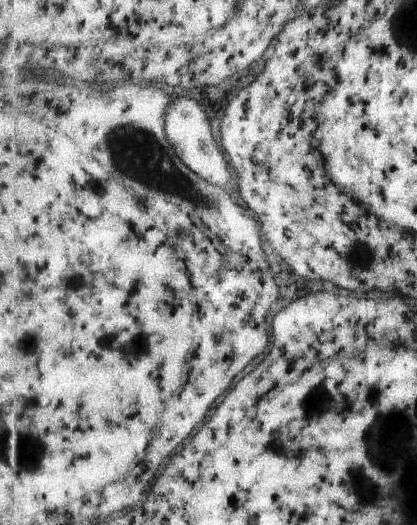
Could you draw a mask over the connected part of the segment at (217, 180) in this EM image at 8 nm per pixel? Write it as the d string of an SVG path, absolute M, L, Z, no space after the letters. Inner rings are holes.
M189 97L175 99L167 109L165 121L167 121L165 131L167 131L169 141L175 146L179 157L184 160L192 171L205 179L209 179L215 185L221 185L221 187L227 187L232 179L234 183L231 184L231 187L235 187L234 184L237 185L231 161L225 155L222 147L219 147L221 143L217 143L217 139L213 135L213 127L211 127L211 121L209 121L205 109L195 99L189 99Z

